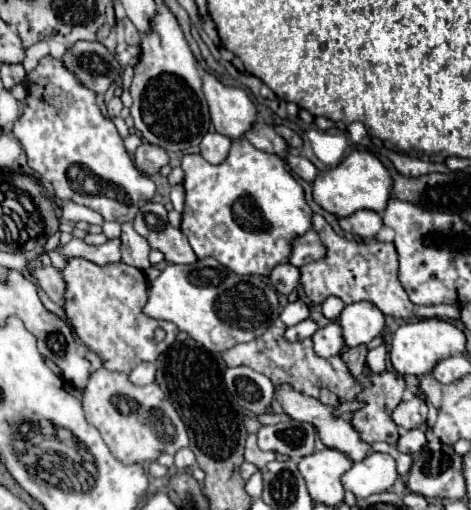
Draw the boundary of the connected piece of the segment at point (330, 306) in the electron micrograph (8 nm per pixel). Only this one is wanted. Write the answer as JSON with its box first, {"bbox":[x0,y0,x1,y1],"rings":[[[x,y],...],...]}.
{"bbox":[322,297,346,321],"rings":[[[328,297],[328,299],[322,303],[322,313],[324,313],[324,317],[326,317],[326,319],[336,321],[336,319],[340,317],[340,313],[342,313],[342,309],[344,309],[344,307],[346,307],[346,305],[344,305],[344,301],[342,301],[342,299]]]}

